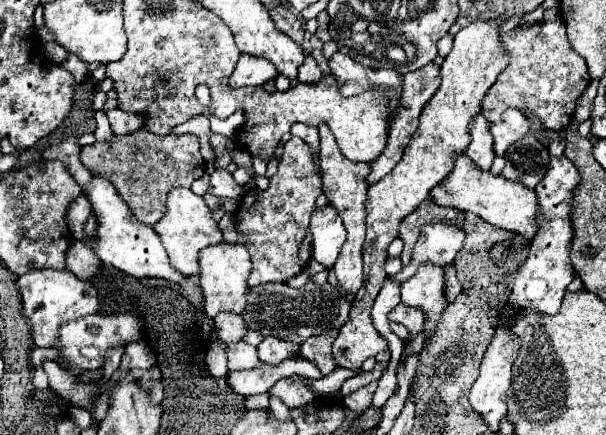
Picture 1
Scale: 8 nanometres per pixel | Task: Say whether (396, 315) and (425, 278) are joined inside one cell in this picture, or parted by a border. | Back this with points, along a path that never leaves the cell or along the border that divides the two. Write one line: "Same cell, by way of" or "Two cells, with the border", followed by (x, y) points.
Two cells, with the border (401, 305), (410, 307), (420, 307), (420, 309), (423, 309), (426, 316), (424, 328)

